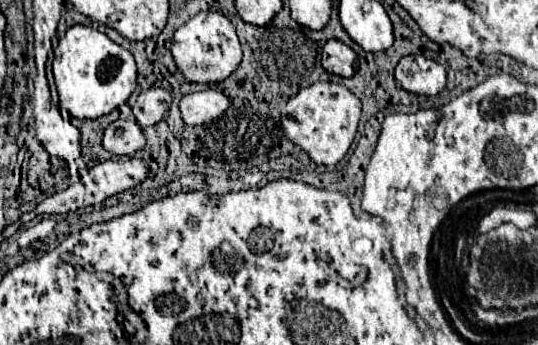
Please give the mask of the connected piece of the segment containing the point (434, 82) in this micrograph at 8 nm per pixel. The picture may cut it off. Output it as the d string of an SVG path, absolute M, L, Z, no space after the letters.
M407 55L395 67L395 79L405 91L417 95L437 95L445 89L447 73L445 67L423 55Z

